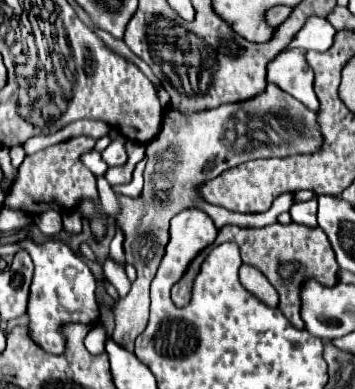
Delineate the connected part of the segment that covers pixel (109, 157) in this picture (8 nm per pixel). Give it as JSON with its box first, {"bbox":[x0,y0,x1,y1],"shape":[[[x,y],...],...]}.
{"bbox":[102,135,128,167],"shape":[[[118,135],[104,151],[102,151],[102,159],[106,161],[106,165],[114,167],[114,165],[124,165],[128,155],[126,155],[126,147],[124,147],[124,139]]]}

